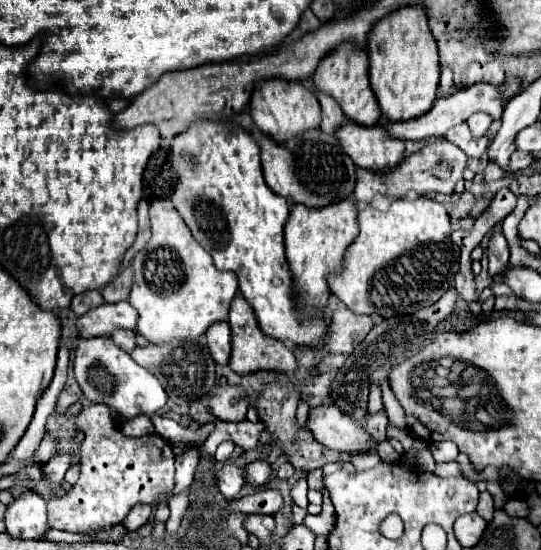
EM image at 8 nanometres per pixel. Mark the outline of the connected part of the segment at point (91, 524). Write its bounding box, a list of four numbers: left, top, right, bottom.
[60,405,174,533]

